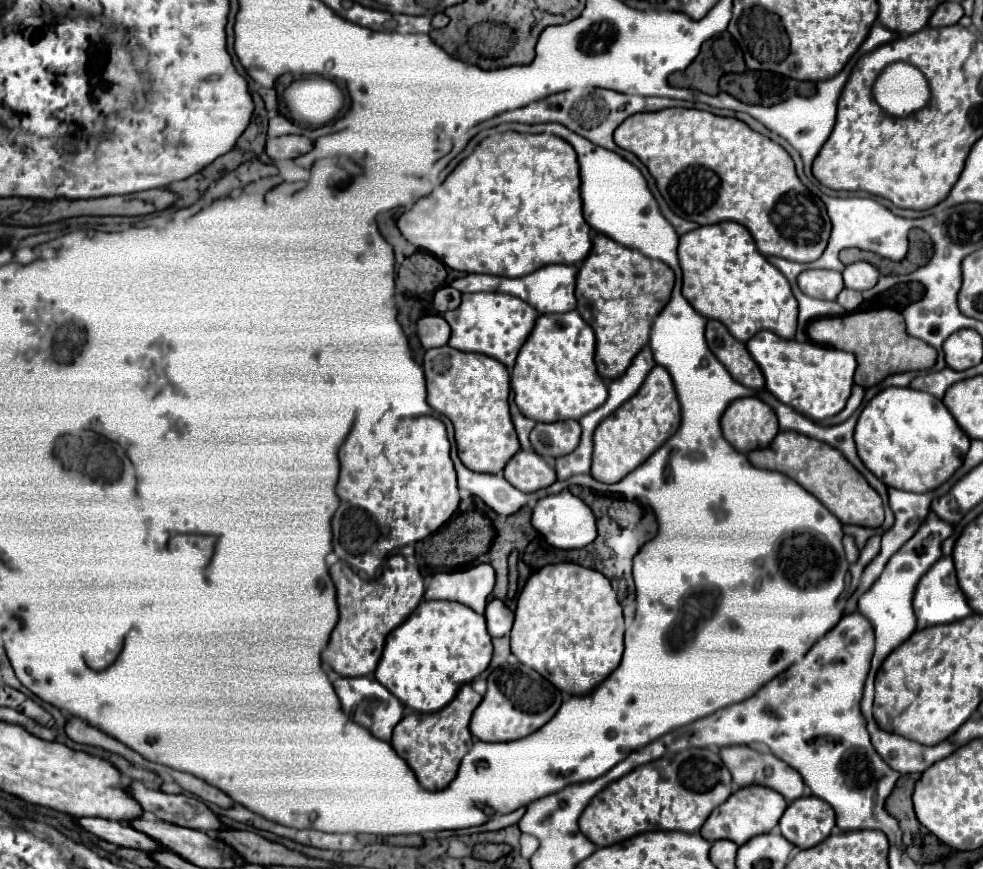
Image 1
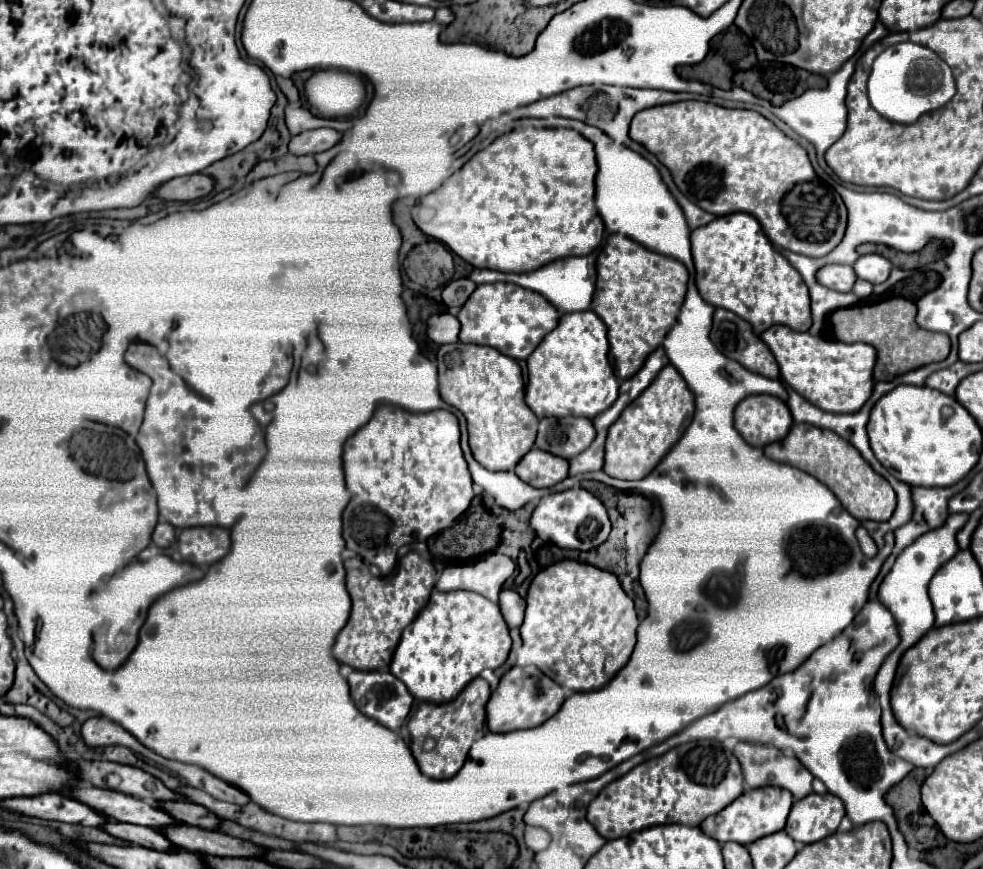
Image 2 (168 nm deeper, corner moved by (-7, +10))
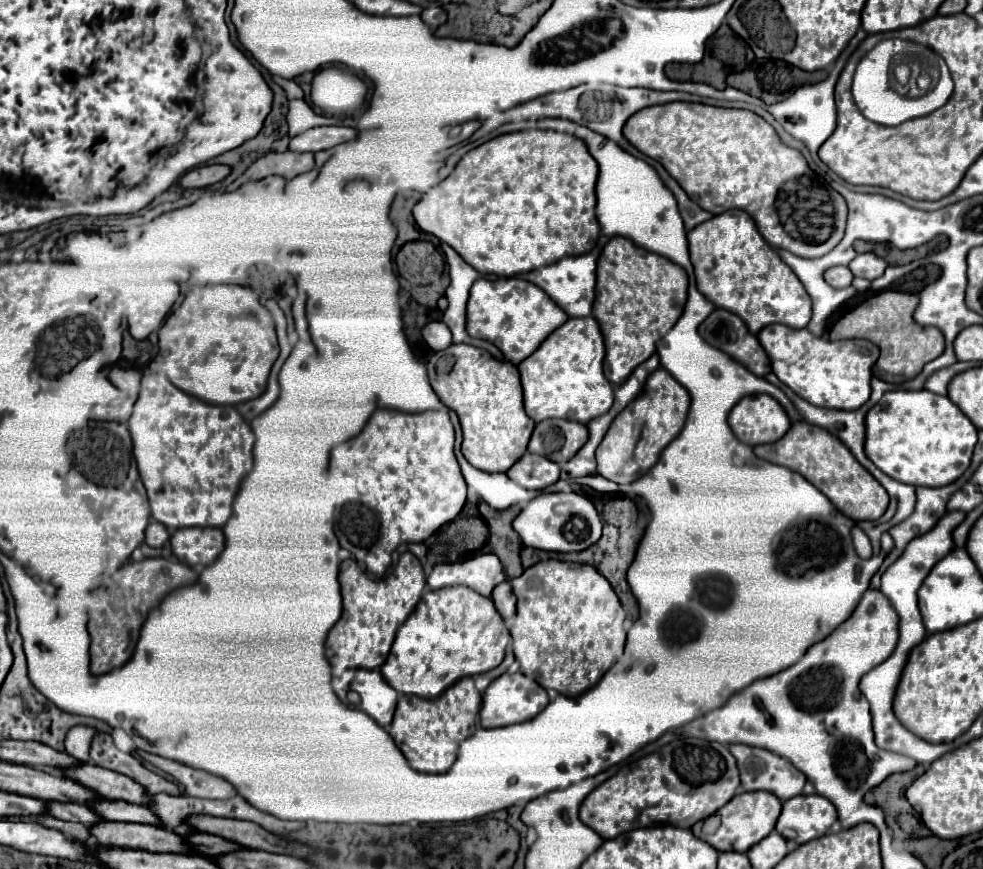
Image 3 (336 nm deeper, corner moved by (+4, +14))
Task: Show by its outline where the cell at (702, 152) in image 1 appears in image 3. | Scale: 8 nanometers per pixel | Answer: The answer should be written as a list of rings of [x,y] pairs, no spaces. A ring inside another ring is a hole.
[[[669,102],[647,106],[633,114],[625,122],[623,134],[635,148],[639,148],[639,152],[663,164],[687,196],[703,210],[711,214],[721,214],[731,208],[745,210],[773,248],[785,248],[801,258],[819,258],[833,250],[843,238],[845,212],[839,212],[837,208],[829,208],[831,218],[819,220],[815,226],[807,224],[805,238],[793,238],[785,232],[775,208],[777,192],[785,182],[801,178],[811,170],[801,152],[785,146],[775,128],[755,112],[693,102]]]

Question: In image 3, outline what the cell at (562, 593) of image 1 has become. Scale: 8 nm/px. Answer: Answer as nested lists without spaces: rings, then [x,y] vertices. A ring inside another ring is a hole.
[[[545,560],[529,566],[519,578],[513,578],[511,586],[517,596],[517,618],[511,626],[513,654],[521,664],[521,672],[525,676],[535,676],[545,690],[553,688],[563,696],[577,696],[595,686],[621,658],[625,646],[625,610],[611,584],[593,566]]]

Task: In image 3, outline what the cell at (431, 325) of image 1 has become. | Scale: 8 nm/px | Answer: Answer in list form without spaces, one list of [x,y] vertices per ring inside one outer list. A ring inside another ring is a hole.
[[[433,320],[429,322],[423,330],[421,330],[423,340],[429,344],[429,348],[433,350],[443,350],[445,346],[451,344],[451,330],[449,326],[445,326],[445,322],[441,320]]]

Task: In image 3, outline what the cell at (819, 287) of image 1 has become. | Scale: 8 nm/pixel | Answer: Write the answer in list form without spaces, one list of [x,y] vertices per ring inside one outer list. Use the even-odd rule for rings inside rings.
[[[833,266],[833,268],[825,270],[823,278],[833,288],[847,288],[851,284],[851,280],[853,280],[853,274],[851,274],[851,270],[847,266]]]

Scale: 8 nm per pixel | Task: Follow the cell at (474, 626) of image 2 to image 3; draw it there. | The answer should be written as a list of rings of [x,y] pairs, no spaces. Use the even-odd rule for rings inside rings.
[[[465,586],[425,590],[413,614],[399,626],[381,674],[401,694],[435,698],[459,678],[483,674],[499,666],[507,644],[509,630],[491,598]]]

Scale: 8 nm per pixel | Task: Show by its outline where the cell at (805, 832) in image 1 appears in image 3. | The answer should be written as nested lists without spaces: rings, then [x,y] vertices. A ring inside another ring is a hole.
[[[799,794],[783,802],[783,810],[775,830],[787,840],[805,844],[809,840],[827,834],[829,826],[835,820],[837,820],[837,810],[825,796]]]

